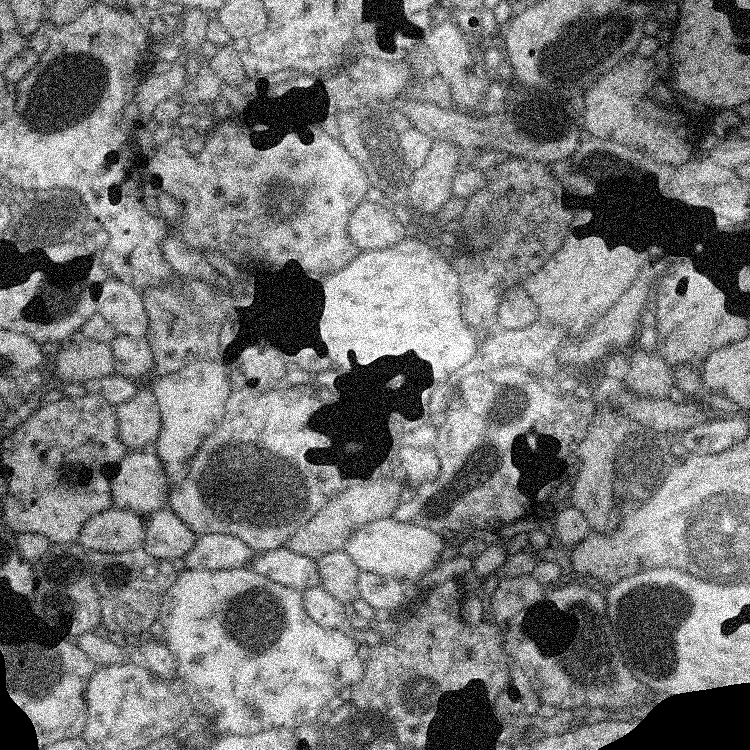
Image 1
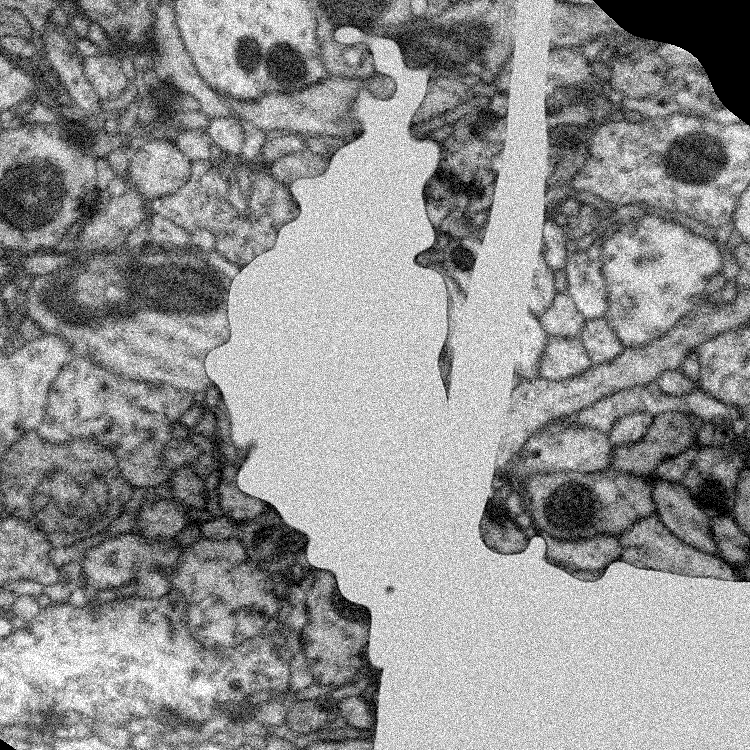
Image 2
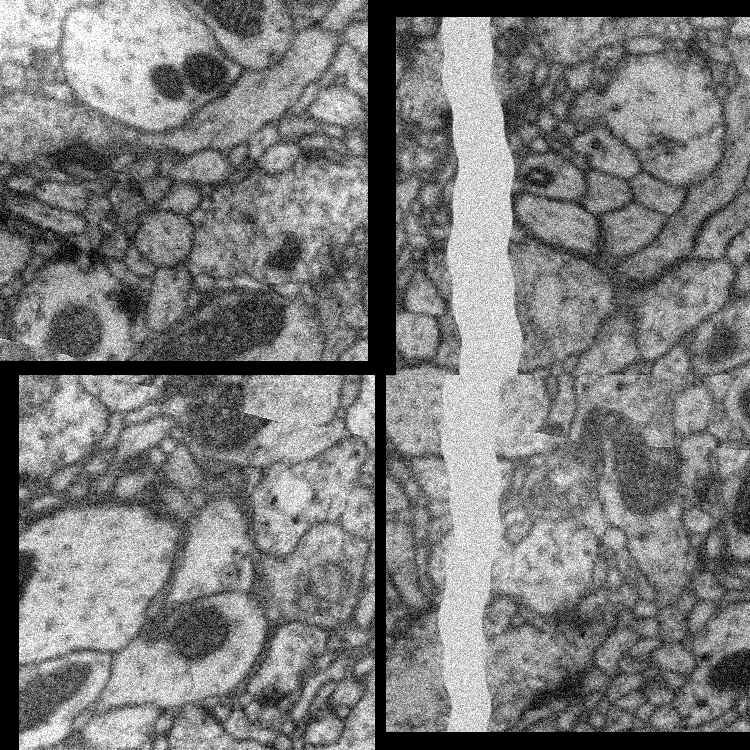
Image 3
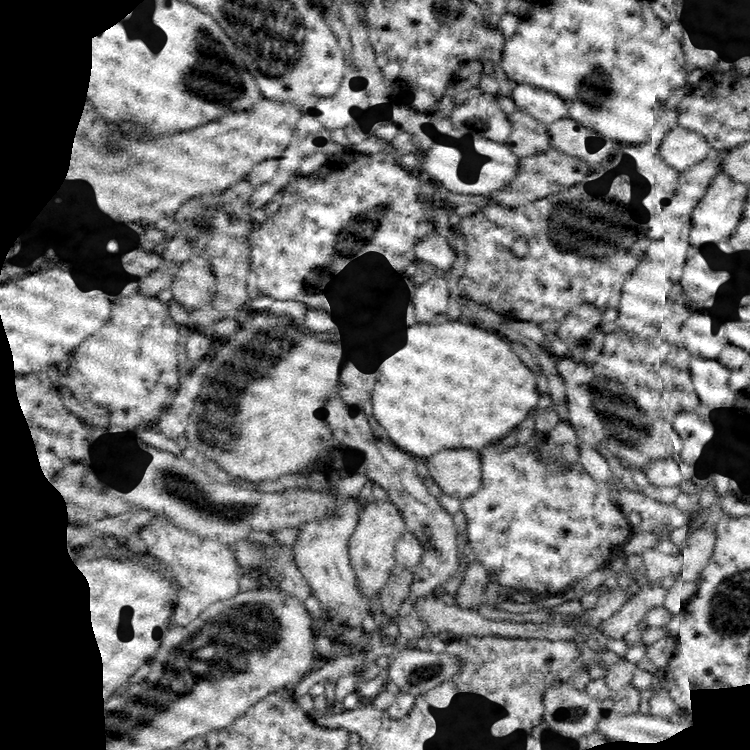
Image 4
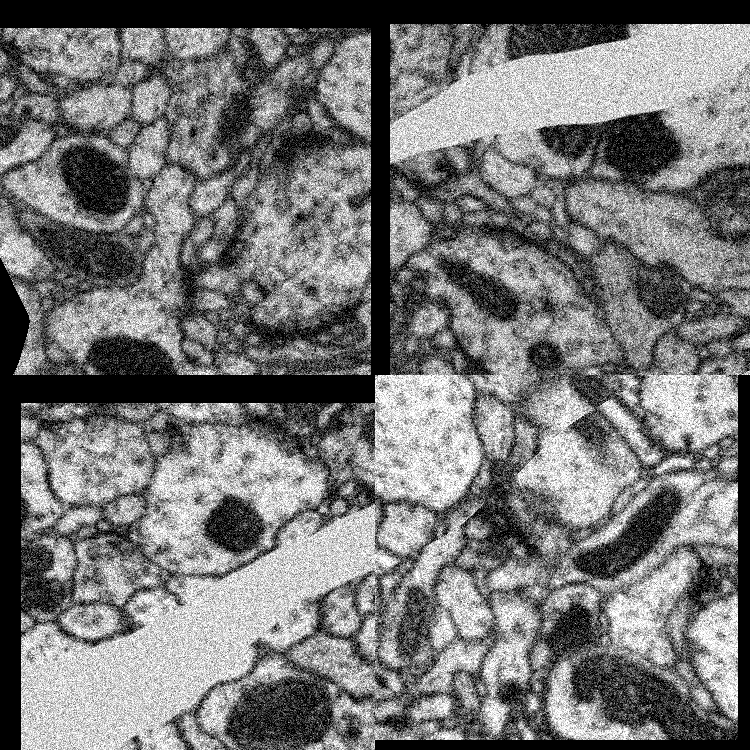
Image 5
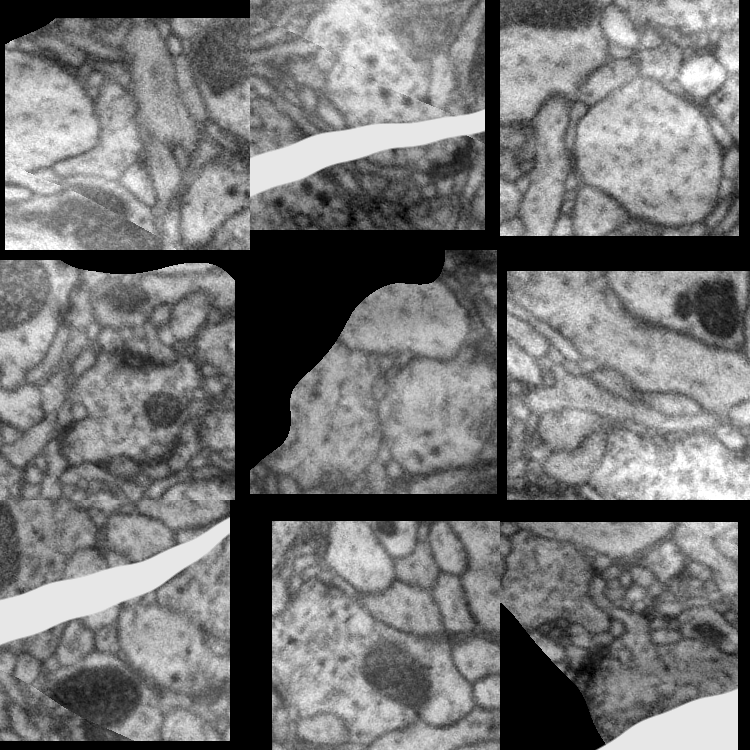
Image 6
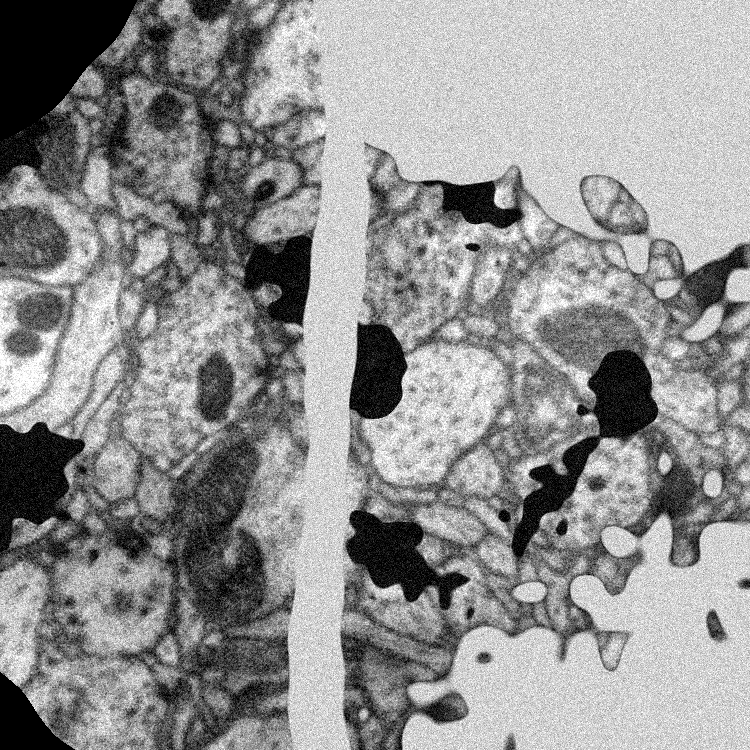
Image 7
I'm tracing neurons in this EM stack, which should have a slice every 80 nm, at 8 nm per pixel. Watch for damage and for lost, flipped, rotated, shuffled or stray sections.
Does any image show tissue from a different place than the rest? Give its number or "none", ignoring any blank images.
none

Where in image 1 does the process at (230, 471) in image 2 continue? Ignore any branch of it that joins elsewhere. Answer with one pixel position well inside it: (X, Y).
(371, 226)

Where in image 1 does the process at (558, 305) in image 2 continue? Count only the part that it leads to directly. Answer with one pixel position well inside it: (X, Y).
(338, 572)

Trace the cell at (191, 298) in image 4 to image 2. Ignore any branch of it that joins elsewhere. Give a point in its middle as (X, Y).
(159, 168)

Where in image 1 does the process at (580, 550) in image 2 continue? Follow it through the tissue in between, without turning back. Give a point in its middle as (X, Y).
(139, 423)

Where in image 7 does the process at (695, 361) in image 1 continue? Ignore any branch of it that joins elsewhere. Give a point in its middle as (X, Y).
(114, 597)

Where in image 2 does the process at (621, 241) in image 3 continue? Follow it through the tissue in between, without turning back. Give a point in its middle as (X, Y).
(561, 359)

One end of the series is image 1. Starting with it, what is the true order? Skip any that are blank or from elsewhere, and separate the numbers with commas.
1, 5, 4, 6, 7, 3, 2

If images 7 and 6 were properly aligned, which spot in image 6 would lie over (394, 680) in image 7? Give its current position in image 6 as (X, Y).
(150, 177)

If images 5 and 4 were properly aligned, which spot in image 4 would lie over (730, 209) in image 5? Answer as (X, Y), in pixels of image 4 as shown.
(122, 144)

